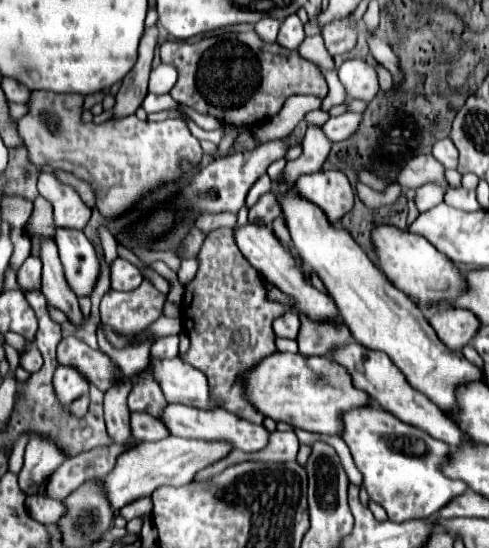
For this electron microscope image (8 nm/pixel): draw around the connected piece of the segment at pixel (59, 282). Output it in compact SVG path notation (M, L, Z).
M52 241L42 243L40 259L42 259L42 265L44 265L44 269L42 269L42 293L44 293L44 297L48 299L50 305L64 311L64 315L68 317L70 323L82 325L84 317L82 317L78 299L70 291L68 283L64 281L58 249L56 249L56 245Z

